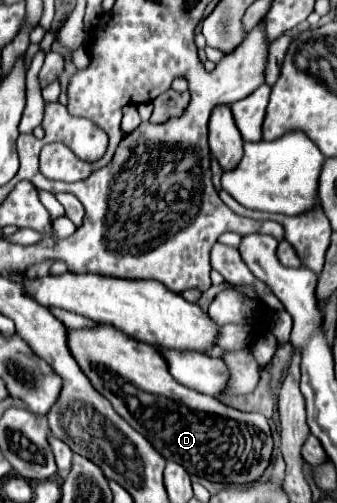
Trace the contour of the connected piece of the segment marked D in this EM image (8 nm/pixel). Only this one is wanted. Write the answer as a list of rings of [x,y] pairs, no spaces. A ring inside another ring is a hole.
[[[97,324],[95,328],[67,328],[67,348],[71,348],[71,356],[75,356],[93,388],[113,404],[115,412],[141,432],[163,458],[181,464],[189,474],[213,482],[247,484],[269,466],[273,452],[269,420],[255,412],[239,412],[213,396],[177,384],[151,344],[125,336],[111,324]]]

